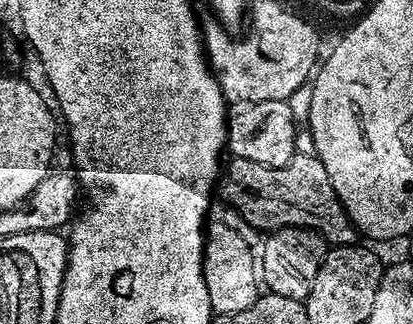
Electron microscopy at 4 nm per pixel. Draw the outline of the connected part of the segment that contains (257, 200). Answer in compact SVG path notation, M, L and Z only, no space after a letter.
M295 154L282 168L269 168L256 161L230 158L224 164L219 179L219 195L246 219L248 226L256 227L258 232L272 233L284 227L306 227L309 231L319 231L330 244L356 244L359 232L339 201L323 161L316 154L308 154Z

